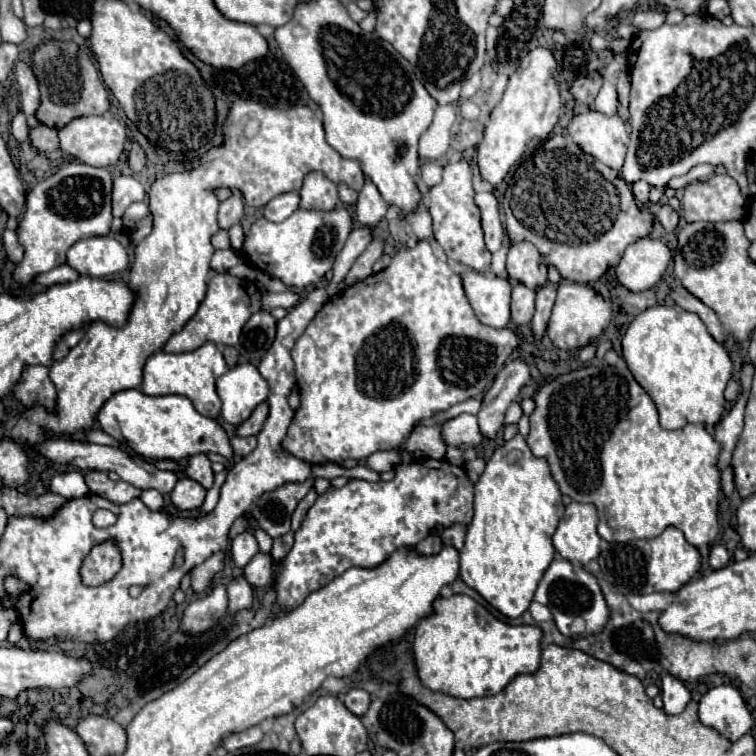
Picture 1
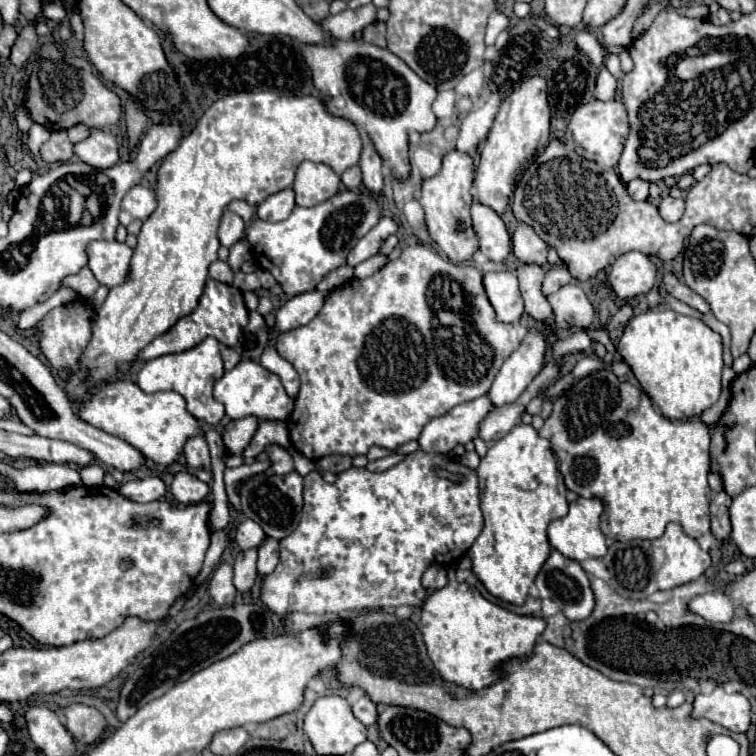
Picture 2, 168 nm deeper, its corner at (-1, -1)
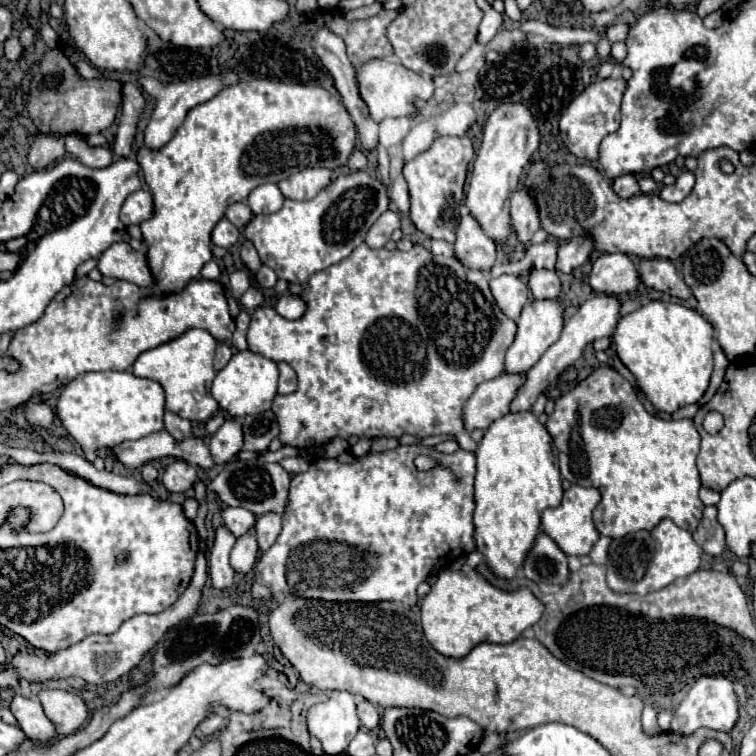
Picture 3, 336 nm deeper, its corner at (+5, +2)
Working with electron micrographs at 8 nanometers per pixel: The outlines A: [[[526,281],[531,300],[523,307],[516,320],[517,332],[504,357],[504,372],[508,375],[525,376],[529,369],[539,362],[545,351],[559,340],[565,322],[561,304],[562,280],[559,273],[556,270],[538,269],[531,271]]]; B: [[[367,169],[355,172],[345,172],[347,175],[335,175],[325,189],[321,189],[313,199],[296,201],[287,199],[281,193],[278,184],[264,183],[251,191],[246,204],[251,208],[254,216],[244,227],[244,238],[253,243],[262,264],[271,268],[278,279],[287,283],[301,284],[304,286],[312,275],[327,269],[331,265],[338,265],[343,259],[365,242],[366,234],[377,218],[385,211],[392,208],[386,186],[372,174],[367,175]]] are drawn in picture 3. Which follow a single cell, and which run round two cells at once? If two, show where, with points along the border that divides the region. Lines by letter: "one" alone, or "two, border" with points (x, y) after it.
A: two, border (531, 299), (546, 299), (560, 300)
B: two, border (285, 198), (284, 202), (274, 212), (254, 215)

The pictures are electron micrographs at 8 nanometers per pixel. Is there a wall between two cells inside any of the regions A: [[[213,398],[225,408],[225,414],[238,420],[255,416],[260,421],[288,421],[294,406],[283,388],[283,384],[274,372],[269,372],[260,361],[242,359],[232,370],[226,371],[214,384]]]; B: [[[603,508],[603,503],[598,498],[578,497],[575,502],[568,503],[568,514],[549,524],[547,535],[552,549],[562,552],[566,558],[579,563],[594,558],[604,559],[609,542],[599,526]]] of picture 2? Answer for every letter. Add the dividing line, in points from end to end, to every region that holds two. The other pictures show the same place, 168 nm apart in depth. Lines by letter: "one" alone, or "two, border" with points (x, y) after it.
A: one
B: one

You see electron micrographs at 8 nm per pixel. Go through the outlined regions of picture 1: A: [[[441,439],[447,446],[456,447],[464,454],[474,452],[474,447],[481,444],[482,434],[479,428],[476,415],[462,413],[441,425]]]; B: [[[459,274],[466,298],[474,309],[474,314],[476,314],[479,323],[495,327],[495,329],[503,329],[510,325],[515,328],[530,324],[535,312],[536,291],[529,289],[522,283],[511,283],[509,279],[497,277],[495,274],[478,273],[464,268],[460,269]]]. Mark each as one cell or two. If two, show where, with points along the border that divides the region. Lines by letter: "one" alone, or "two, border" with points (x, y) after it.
A: one
B: two, border (512, 283), (509, 304), (511, 324)

